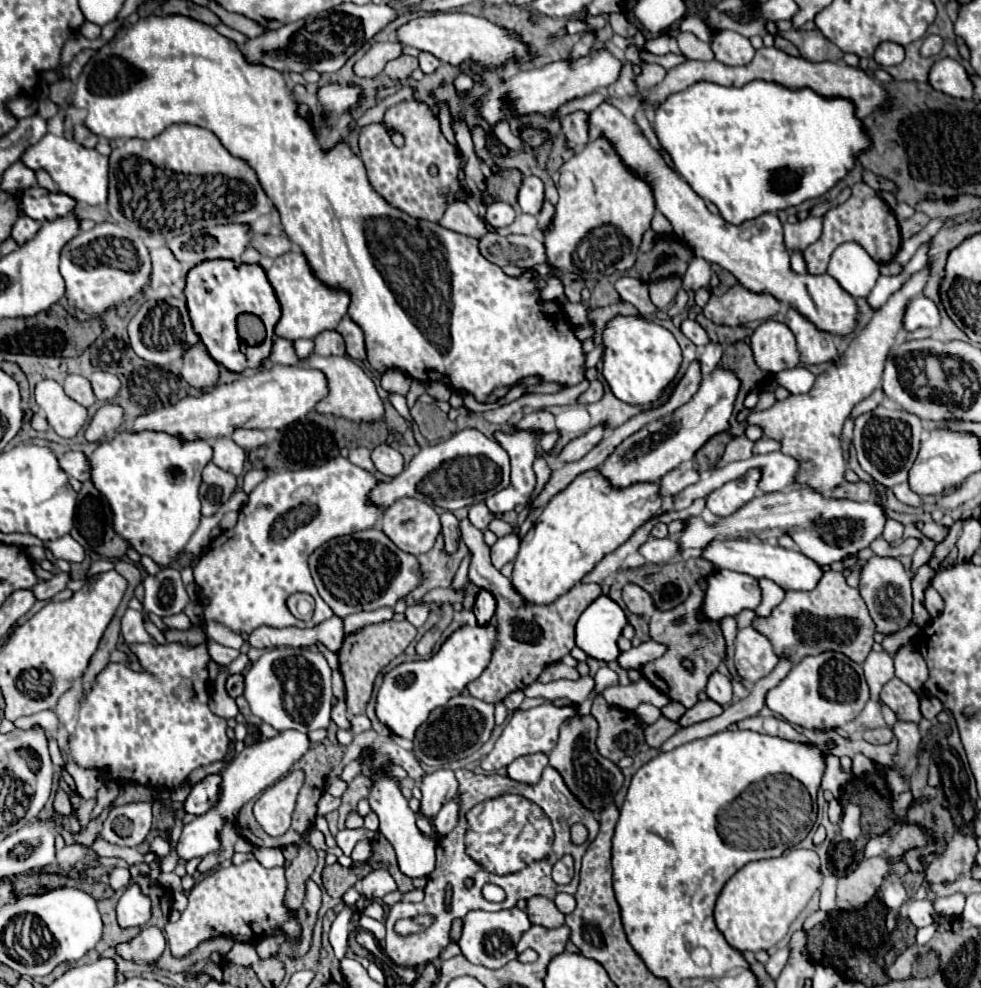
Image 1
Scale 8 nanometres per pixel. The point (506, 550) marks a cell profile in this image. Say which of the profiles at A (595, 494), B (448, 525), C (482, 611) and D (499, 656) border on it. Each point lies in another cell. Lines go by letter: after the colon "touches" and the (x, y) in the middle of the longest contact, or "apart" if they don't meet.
A: touches (518, 550)
B: apart
C: apart
D: touches (492, 561)

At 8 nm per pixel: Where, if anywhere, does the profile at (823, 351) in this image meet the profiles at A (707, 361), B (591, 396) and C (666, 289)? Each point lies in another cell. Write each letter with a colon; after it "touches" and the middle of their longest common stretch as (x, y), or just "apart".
A: apart
B: apart
C: apart

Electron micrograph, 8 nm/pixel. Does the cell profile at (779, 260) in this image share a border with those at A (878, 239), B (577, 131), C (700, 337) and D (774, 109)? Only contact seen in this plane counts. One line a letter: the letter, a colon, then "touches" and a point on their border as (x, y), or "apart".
A: touches (816, 274)
B: touches (587, 126)
C: apart
D: touches (745, 220)

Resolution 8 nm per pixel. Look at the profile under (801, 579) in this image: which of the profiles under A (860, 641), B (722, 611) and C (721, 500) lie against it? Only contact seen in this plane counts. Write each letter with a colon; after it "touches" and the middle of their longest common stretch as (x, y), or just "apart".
A: touches (805, 590)
B: touches (738, 572)
C: apart

